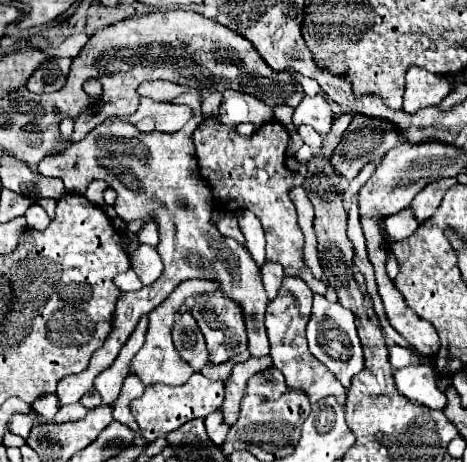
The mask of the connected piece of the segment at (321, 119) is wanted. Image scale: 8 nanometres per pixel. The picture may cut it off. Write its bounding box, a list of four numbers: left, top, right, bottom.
[293,96,335,134]

